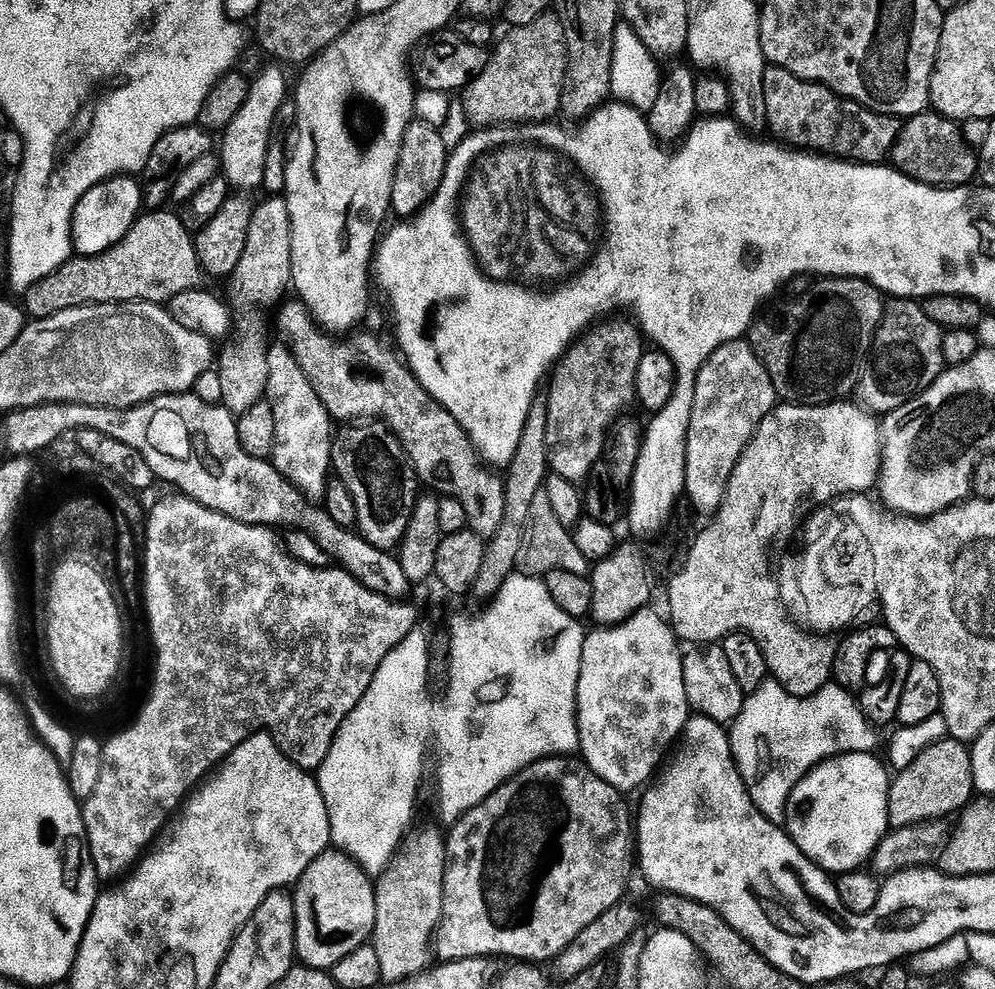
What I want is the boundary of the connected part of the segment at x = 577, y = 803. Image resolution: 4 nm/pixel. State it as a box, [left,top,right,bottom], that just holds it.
[434,758,634,962]

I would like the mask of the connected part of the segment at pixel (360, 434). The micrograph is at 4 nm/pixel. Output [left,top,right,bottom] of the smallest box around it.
[332,422,422,549]

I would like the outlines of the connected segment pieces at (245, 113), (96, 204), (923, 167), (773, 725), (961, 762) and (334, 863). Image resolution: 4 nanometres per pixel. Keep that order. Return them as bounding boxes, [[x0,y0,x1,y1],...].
[[218,66,290,190],[70,174,144,256],[891,110,978,188],[731,678,875,825],[888,738,976,829],[294,850,376,970]]

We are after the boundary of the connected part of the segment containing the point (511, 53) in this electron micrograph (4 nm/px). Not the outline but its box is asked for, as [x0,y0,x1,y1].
[463,14,568,129]

